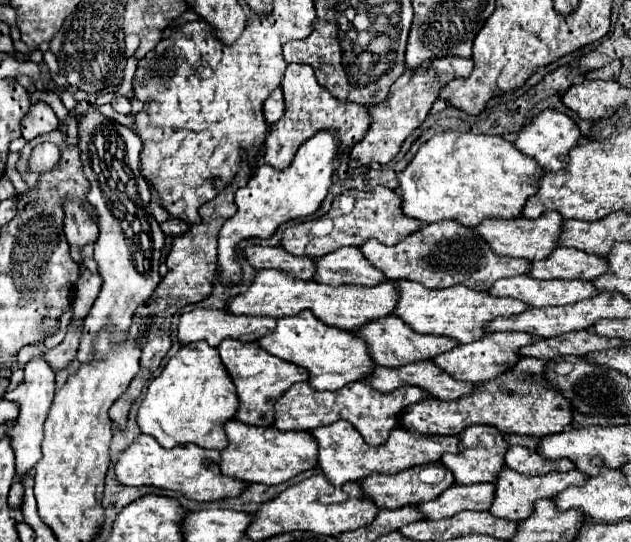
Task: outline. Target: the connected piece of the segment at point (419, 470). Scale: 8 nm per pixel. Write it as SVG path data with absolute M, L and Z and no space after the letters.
M429 463L426 465L406 469L396 475L370 475L360 481L364 493L380 507L380 509L400 509L406 505L426 503L430 499L436 499L446 487L452 487L454 475L450 473L442 463Z

